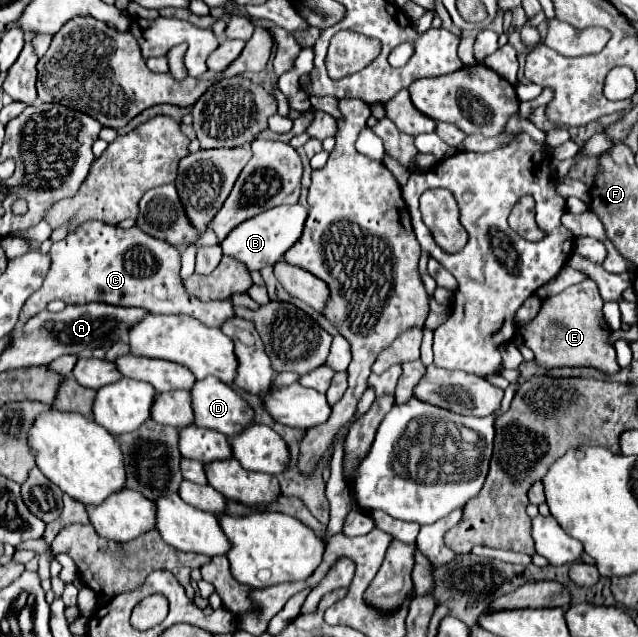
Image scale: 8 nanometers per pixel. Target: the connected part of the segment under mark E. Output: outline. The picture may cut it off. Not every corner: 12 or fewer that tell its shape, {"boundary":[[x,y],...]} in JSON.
{"boundary":[[593,281],[545,299],[521,335],[539,367],[619,373]]}

